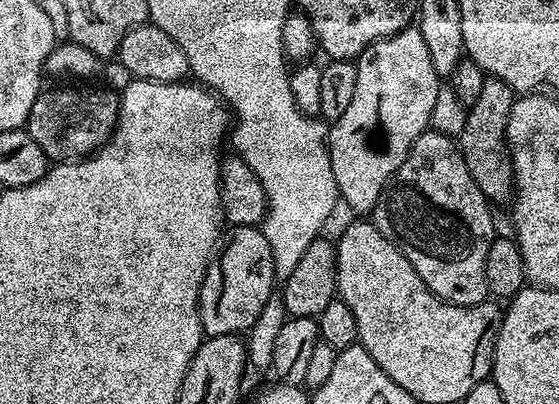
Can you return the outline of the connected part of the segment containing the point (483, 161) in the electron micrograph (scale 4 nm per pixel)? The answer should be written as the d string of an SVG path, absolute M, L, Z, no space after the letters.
M487 77L480 97L466 110L464 129L457 136L465 165L469 165L473 181L477 181L477 189L481 189L484 197L495 205L510 204L515 194L515 170L507 150L507 122L516 98L516 91L505 85L505 81Z

